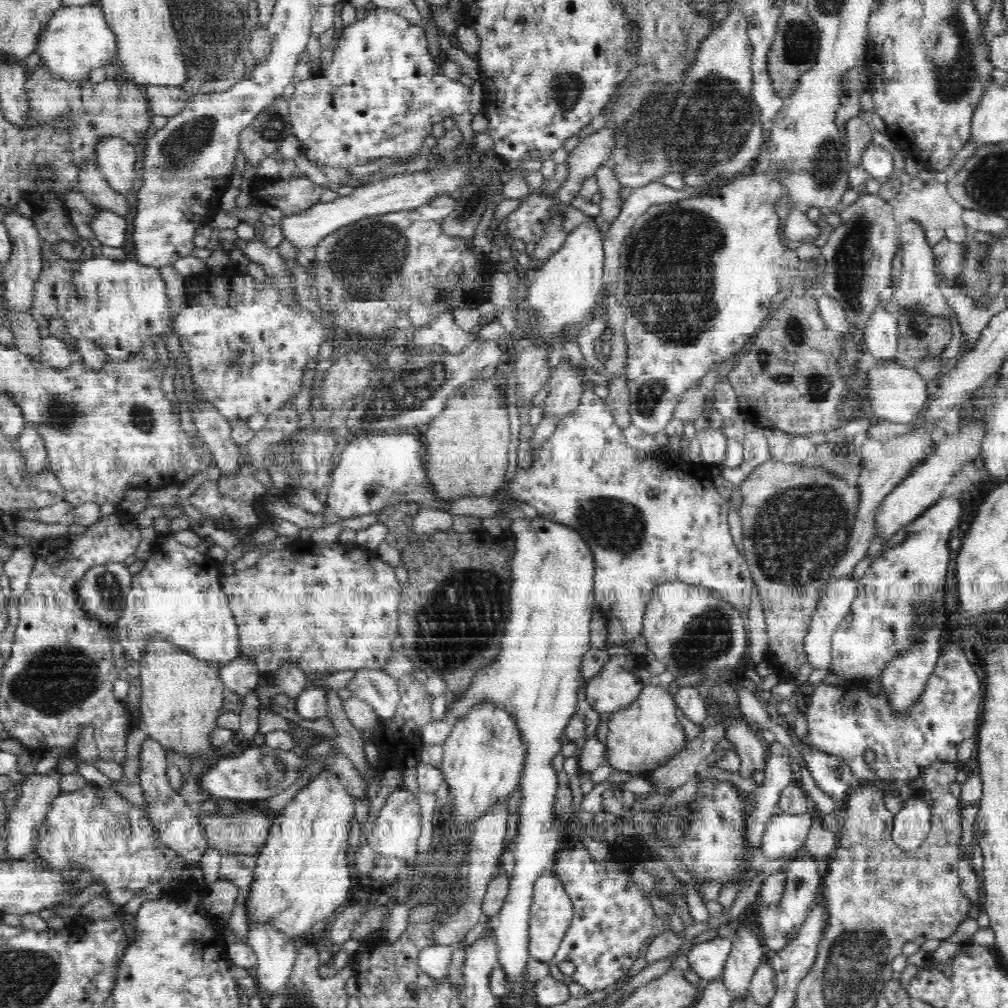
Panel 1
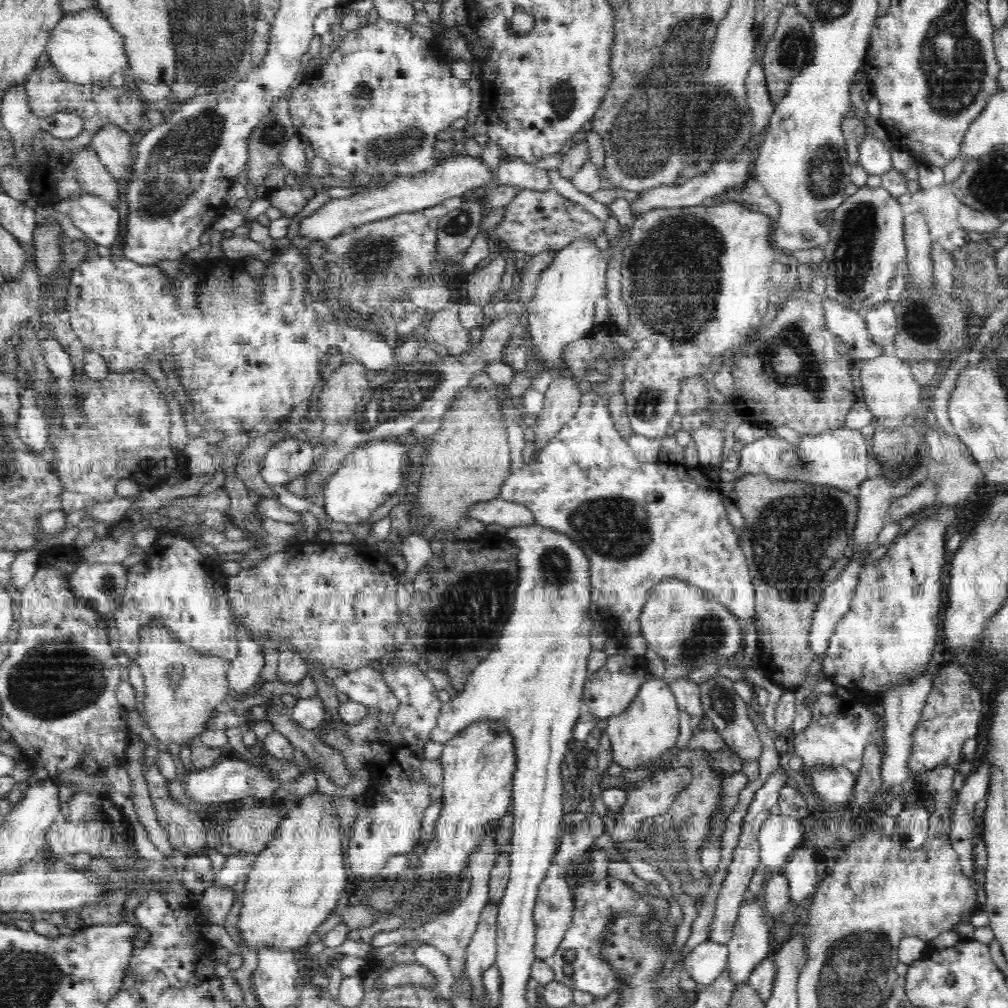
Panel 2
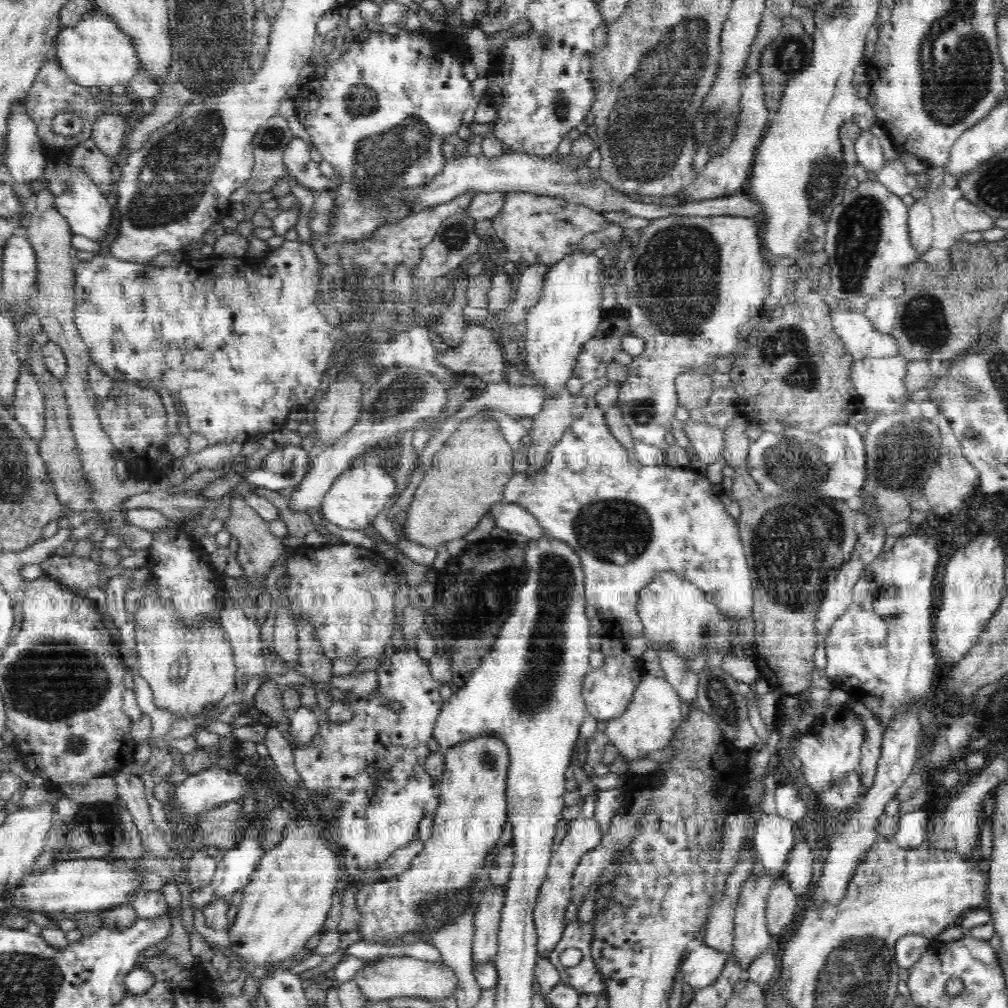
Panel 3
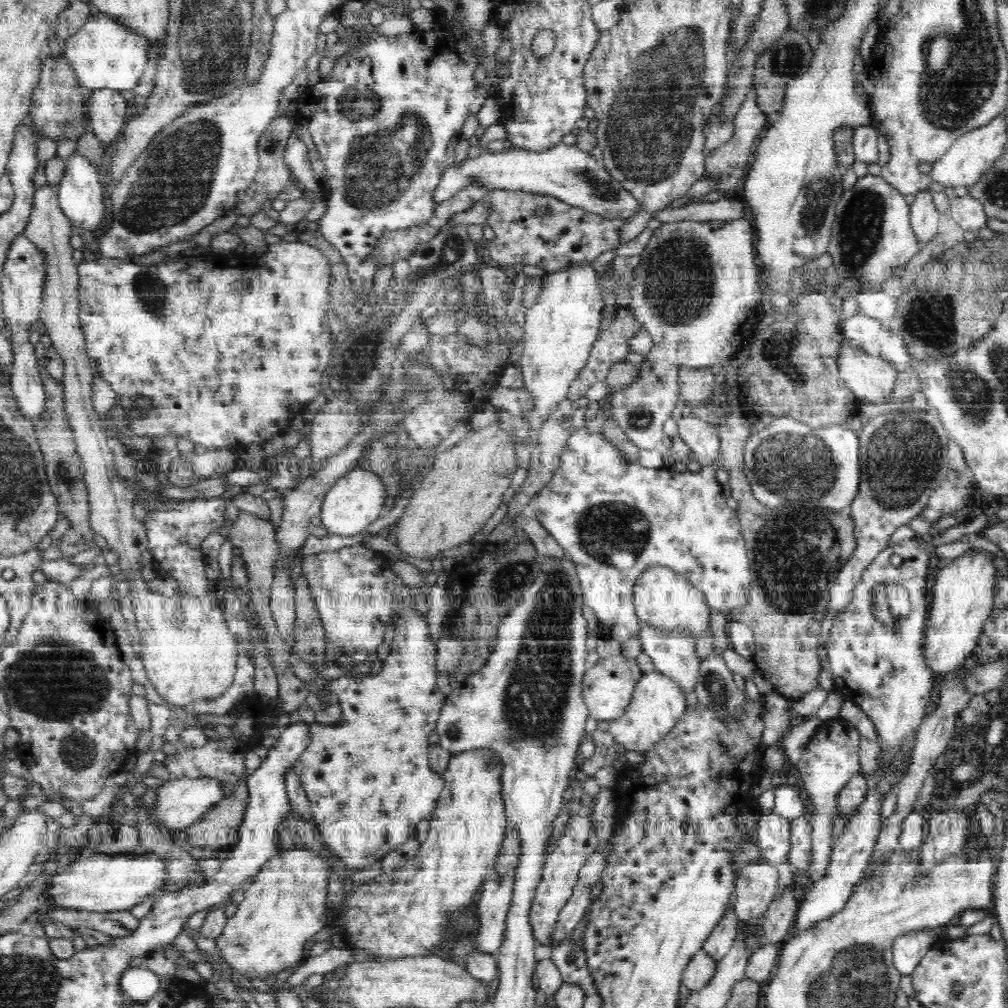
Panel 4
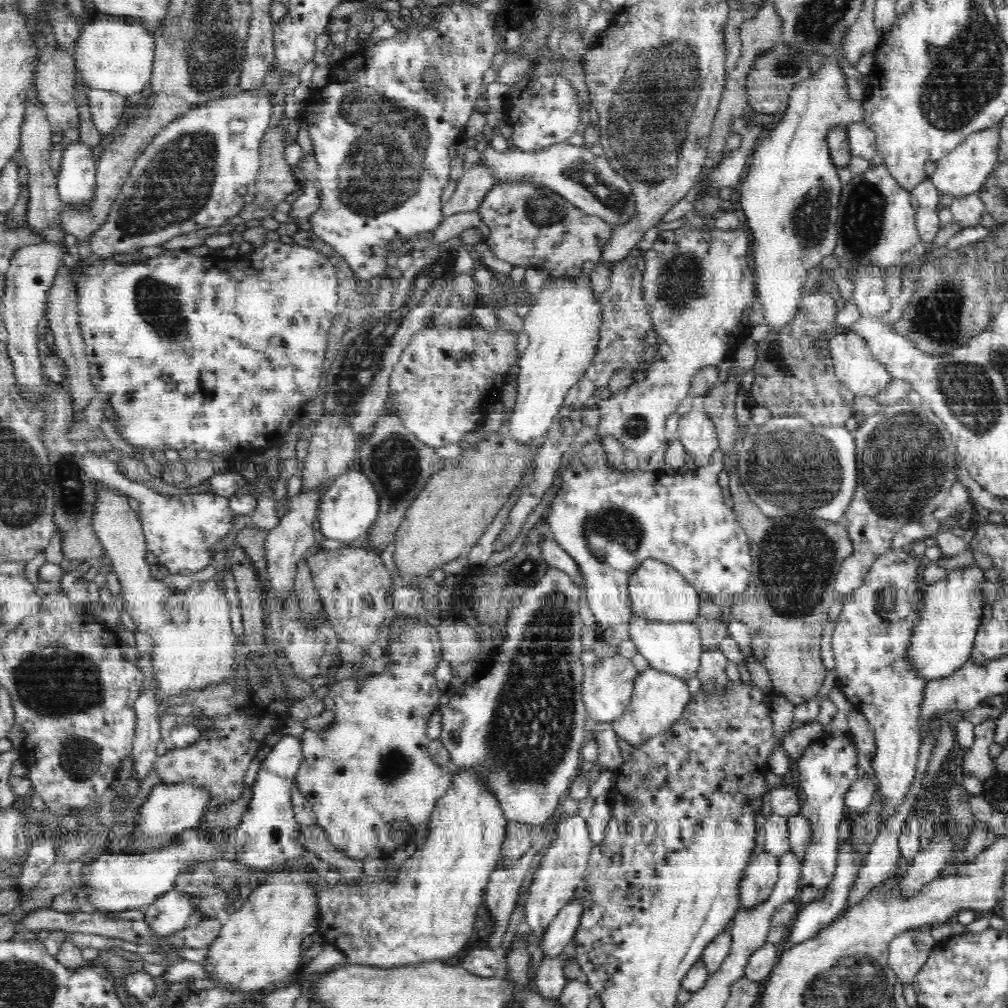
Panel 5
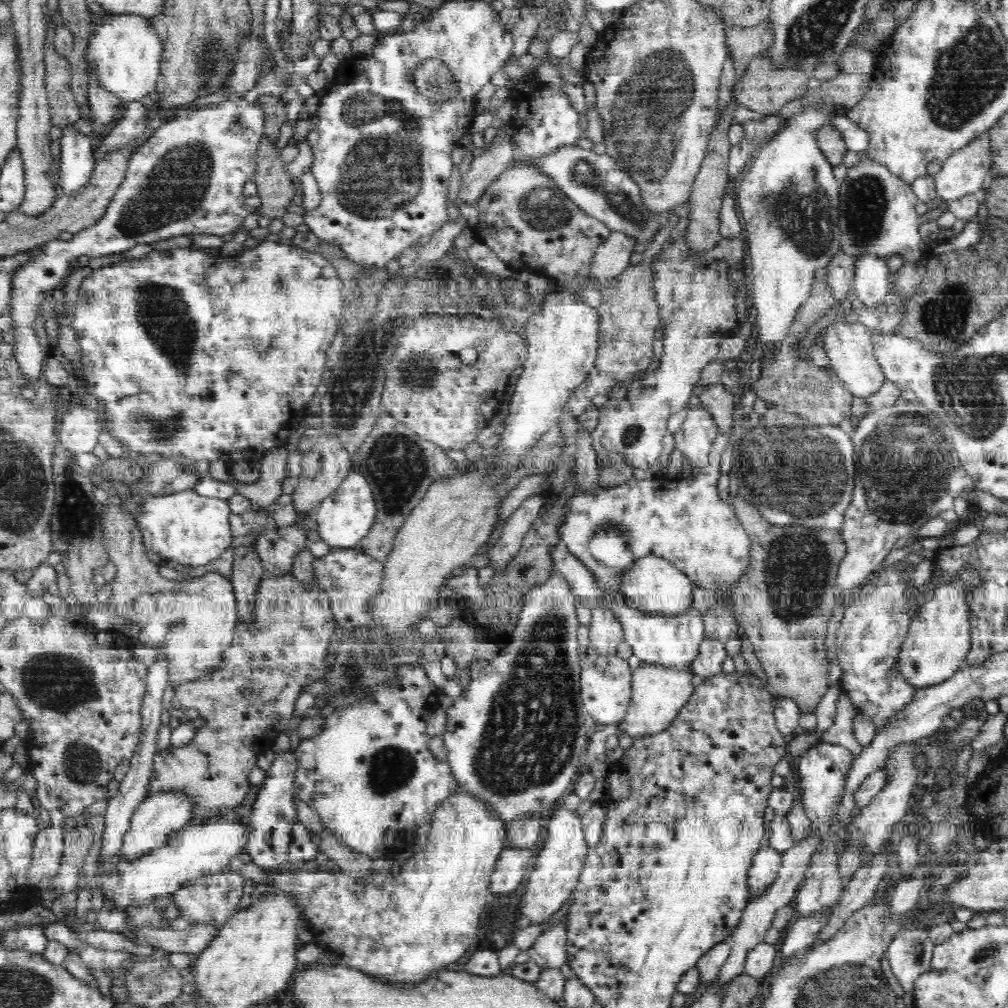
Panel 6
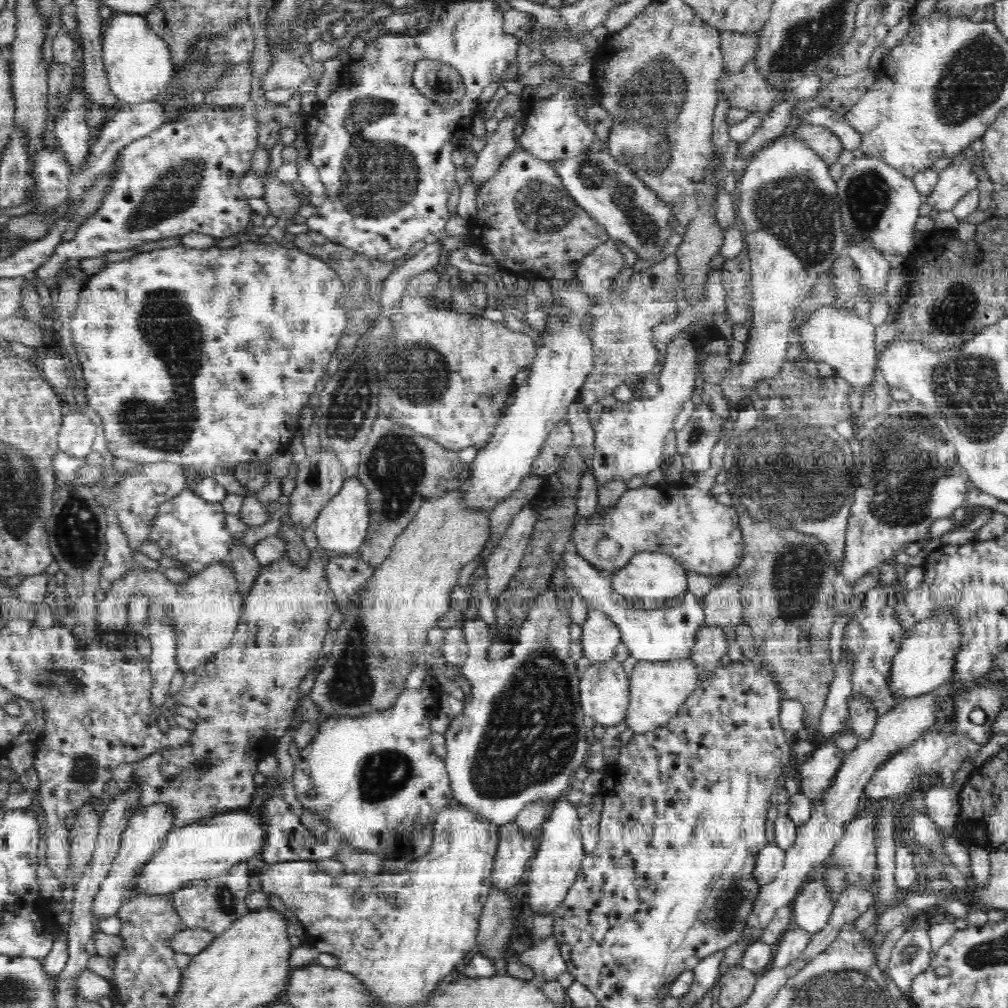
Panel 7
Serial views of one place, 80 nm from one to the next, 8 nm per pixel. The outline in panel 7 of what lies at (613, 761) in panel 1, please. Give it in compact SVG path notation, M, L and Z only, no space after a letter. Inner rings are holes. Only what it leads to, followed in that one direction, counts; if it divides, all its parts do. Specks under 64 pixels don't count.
M691 658L667 661L638 661L629 674L630 702L625 724L634 733L650 733L667 724L679 713L679 708L686 702L698 686L698 670Z

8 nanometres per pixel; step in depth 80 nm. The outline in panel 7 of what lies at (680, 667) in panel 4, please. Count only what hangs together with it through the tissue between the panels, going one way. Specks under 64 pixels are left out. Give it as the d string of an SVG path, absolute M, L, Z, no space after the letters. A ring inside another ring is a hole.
M570 544L562 554L562 569L572 588L572 597L582 596L589 608L605 612L619 628L621 642L628 647L629 654L638 661L667 661L690 658L696 633L705 625L702 600L692 592L680 597L674 608L642 610L632 608L624 596L612 589L611 576L593 568L584 557L578 556Z

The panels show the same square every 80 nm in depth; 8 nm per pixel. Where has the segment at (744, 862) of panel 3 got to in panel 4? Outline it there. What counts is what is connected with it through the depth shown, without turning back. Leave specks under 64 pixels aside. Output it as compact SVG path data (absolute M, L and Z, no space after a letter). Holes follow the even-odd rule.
M732 904L726 908L726 914L722 914L722 917L718 927L714 928L712 935L706 938L702 948L716 962L722 960L732 948L740 924L735 915L735 907Z

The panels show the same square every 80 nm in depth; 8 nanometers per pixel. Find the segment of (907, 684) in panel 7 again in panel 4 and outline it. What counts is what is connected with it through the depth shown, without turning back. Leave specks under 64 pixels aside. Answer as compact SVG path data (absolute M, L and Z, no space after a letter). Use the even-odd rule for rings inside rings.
M966 552L966 556L958 556L954 562L950 560L946 568L939 570L932 586L932 603L928 609L926 638L923 644L927 665L934 674L952 672L971 658L971 652L983 633L983 626L994 609L994 584L996 568L988 560L986 552Z

